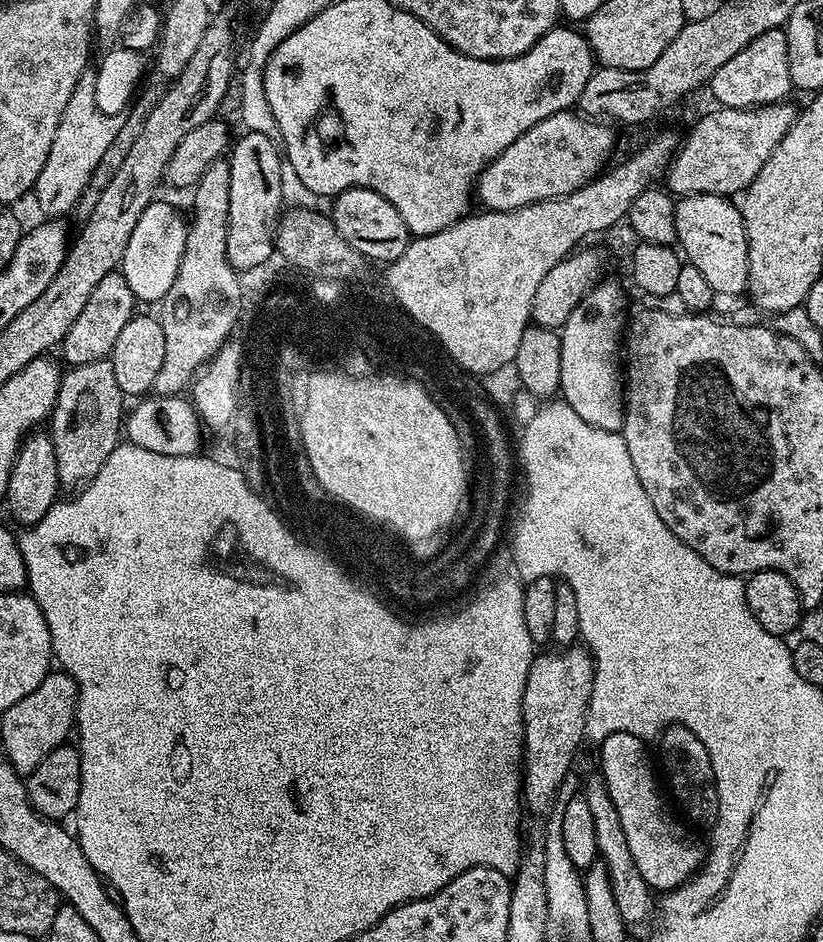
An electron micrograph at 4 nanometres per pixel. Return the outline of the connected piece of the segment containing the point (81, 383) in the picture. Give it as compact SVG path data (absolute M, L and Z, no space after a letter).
M111 359L99 360L98 362L86 362L69 367L61 375L58 386L58 398L56 405L52 407L50 417L50 435L54 446L54 458L58 466L58 478L61 489L74 488L80 490L95 478L98 470L110 459L113 459L116 447L122 444L122 425L126 420L126 397L124 391L118 386L114 378L114 366Z

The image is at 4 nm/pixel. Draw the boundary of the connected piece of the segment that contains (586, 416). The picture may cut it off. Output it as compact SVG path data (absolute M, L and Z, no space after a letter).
M607 278L601 279L592 289L585 294L582 302L578 302L578 306L574 306L574 310L570 314L570 318L566 318L563 328L559 329L560 341L562 342L562 378L560 379L559 395L565 404L568 404L578 413L583 420L590 422L590 426L598 426L602 430L610 430L611 432L620 432L624 426L624 406L626 403L626 376L622 371L622 341L626 336L626 321L630 316L630 300L624 297L624 292L612 280Z

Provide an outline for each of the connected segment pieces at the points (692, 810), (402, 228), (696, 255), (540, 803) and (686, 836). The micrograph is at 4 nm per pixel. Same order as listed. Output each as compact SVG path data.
M670 724L658 737L660 743L659 767L668 771L668 780L672 783L672 796L680 803L679 811L689 816L696 824L711 826L718 818L718 790L712 778L710 754L706 754L706 746L685 724Z
M347 188L338 193L331 204L330 219L336 225L338 234L342 234L342 238L346 238L348 245L365 261L381 260L381 265L387 266L406 254L410 239L406 222L402 222L402 214L398 214L398 210L394 210L382 194L369 188Z
M694 194L676 200L676 244L687 263L698 266L721 297L736 296L748 287L748 239L739 207L726 196Z
M564 646L561 647L559 650L552 650L556 652L544 652L541 654L533 655L532 658L532 665L530 666L530 674L526 678L526 690L522 694L522 718L524 719L524 759L522 761L522 804L523 807L526 809L527 815L528 812L532 816L544 816L547 814L548 811L552 808L552 803L556 800L556 791L559 790L560 787L564 784L564 779L568 776L568 771L572 768L572 763L576 760L576 751L580 748L580 743L585 743L586 737L584 734L584 727L586 726L586 718L588 717L588 707L590 706L590 694L592 693L592 683L594 682L594 662L592 661L592 654L588 651L587 647L584 646Z
M609 731L607 738L598 744L598 771L610 790L610 798L614 798L618 819L622 821L622 830L626 833L626 843L630 845L630 855L634 857L642 878L646 878L652 889L665 893L684 884L700 871L706 848L676 821L677 813L672 813L664 805L664 800L656 789L657 769L654 764L652 769L647 756L648 748L644 744L647 743L635 731Z

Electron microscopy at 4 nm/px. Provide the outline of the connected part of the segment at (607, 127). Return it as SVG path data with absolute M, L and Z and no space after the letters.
M572 110L540 120L534 126L530 126L526 134L510 142L510 146L506 146L504 153L494 158L494 162L484 167L484 173L477 180L474 189L479 203L481 200L485 209L494 212L509 212L512 208L521 208L539 200L558 198L578 190L588 181L595 180L605 167L604 160L611 158L612 147L616 144L616 136L611 127L613 128L611 123L589 118Z

